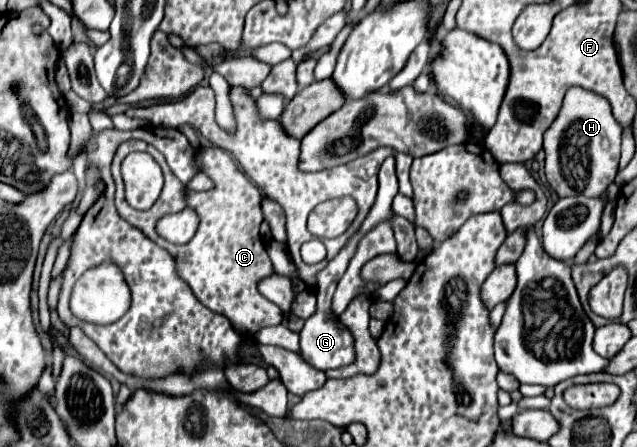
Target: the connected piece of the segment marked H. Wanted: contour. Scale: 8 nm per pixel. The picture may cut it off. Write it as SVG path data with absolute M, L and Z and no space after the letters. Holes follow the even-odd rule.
M570 87L556 121L544 133L546 179L558 197L586 195L598 197L614 181L620 161L620 123L616 121L610 103L582 87ZM584 163L588 175L584 175Z

